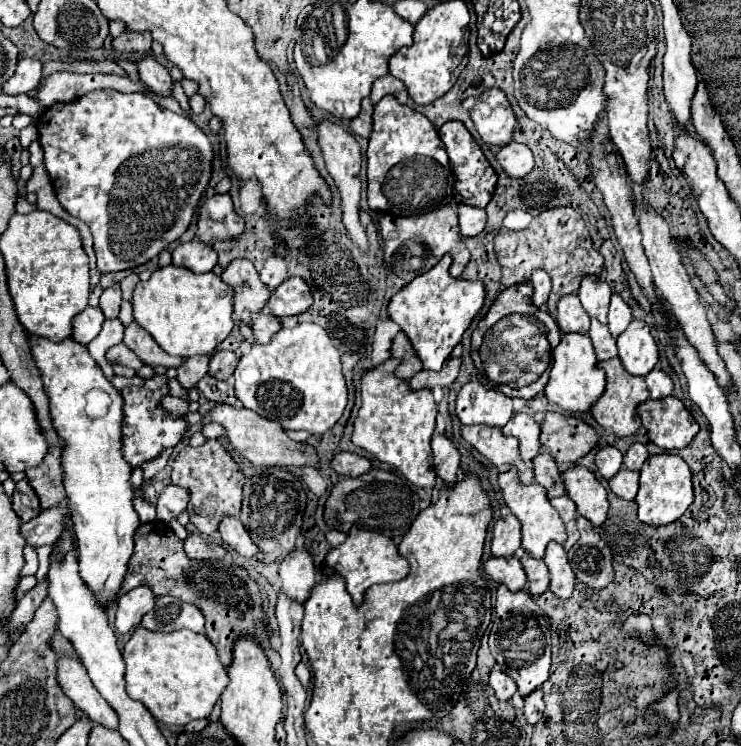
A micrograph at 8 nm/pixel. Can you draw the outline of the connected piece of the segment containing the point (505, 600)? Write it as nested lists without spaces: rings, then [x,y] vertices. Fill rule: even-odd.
[[[505,586],[497,588],[495,614],[497,614],[495,624],[489,634],[491,654],[501,666],[501,670],[515,680],[519,694],[527,696],[531,690],[535,690],[549,678],[551,666],[549,622],[527,592],[511,592]]]

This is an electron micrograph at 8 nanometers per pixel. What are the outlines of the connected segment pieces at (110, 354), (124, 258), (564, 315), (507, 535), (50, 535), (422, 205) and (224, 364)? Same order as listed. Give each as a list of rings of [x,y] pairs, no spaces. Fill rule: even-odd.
[[[117,344],[117,346],[109,348],[107,354],[105,354],[105,358],[107,358],[107,362],[111,366],[121,364],[121,366],[127,366],[127,368],[133,368],[133,370],[137,370],[137,368],[143,366],[143,362],[135,354],[131,354],[131,350],[125,344]]]
[[[95,90],[95,92],[89,92],[89,94],[73,100],[73,102],[65,102],[65,104],[61,102],[61,104],[53,104],[51,108],[47,108],[45,114],[37,120],[37,130],[39,130],[39,142],[45,150],[45,168],[51,176],[51,182],[53,182],[53,188],[55,188],[55,194],[57,194],[61,206],[71,216],[83,220],[91,228],[91,234],[95,240],[97,270],[101,274],[119,272],[119,270],[127,270],[127,268],[135,268],[139,264],[145,264],[147,260],[153,260],[161,250],[165,250],[173,240],[177,240],[191,224],[193,210],[195,210],[195,206],[197,206],[197,202],[211,178],[213,148],[211,148],[209,138],[189,118],[161,108],[145,94],[121,94],[115,90]]]
[[[567,294],[557,304],[557,324],[567,332],[587,332],[589,330],[589,316],[583,310],[577,294]]]
[[[513,514],[499,518],[493,524],[493,542],[491,542],[493,556],[509,558],[519,548],[521,548],[521,524],[519,524],[519,520]]]
[[[53,506],[53,508],[41,510],[41,514],[35,520],[21,526],[21,534],[25,542],[33,548],[47,546],[47,544],[51,546],[51,542],[55,542],[63,532],[67,514],[69,510],[65,506]]]
[[[391,74],[375,80],[369,98],[375,104],[373,132],[369,136],[367,148],[369,208],[391,214],[391,216],[419,216],[419,214],[437,210],[441,206],[447,206],[453,200],[455,178],[449,166],[445,146],[437,134],[437,128],[423,114],[405,106],[409,98],[407,88],[399,78]]]
[[[229,350],[213,352],[207,374],[215,380],[229,380],[233,376],[235,366],[237,366],[237,356],[233,352],[229,352]]]

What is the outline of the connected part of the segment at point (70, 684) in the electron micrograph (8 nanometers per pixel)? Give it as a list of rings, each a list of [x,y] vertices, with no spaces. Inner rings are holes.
[[[59,658],[57,678],[63,692],[79,710],[83,710],[97,724],[117,730],[119,718],[115,718],[115,710],[107,706],[107,700],[99,698],[99,692],[95,690],[95,686],[91,686],[91,680],[87,678],[87,670],[83,670],[83,664],[77,658]]]

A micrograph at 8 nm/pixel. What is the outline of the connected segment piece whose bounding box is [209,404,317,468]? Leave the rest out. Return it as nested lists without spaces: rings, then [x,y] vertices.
[[[217,404],[211,408],[211,420],[221,424],[225,430],[225,438],[229,444],[239,452],[243,458],[247,458],[255,466],[303,466],[309,464],[317,468],[317,454],[309,444],[293,442],[287,432],[273,420],[267,420],[259,414],[253,414],[247,408],[235,408],[227,404]]]

